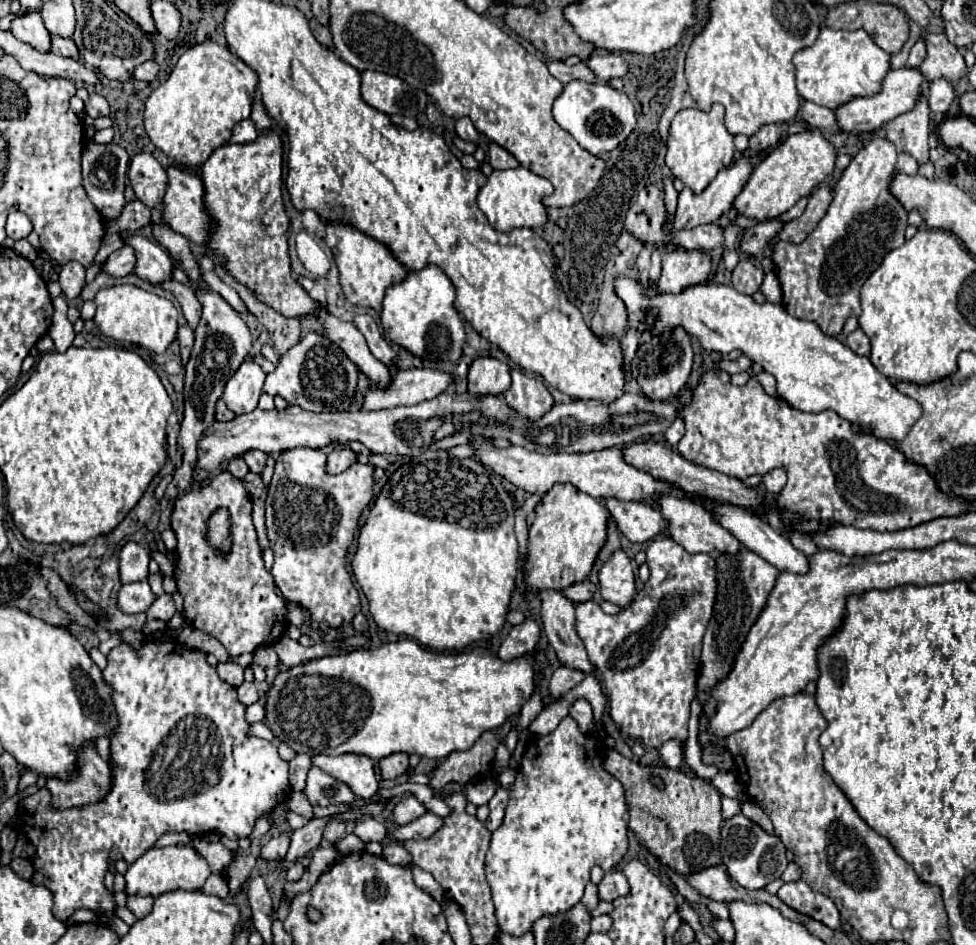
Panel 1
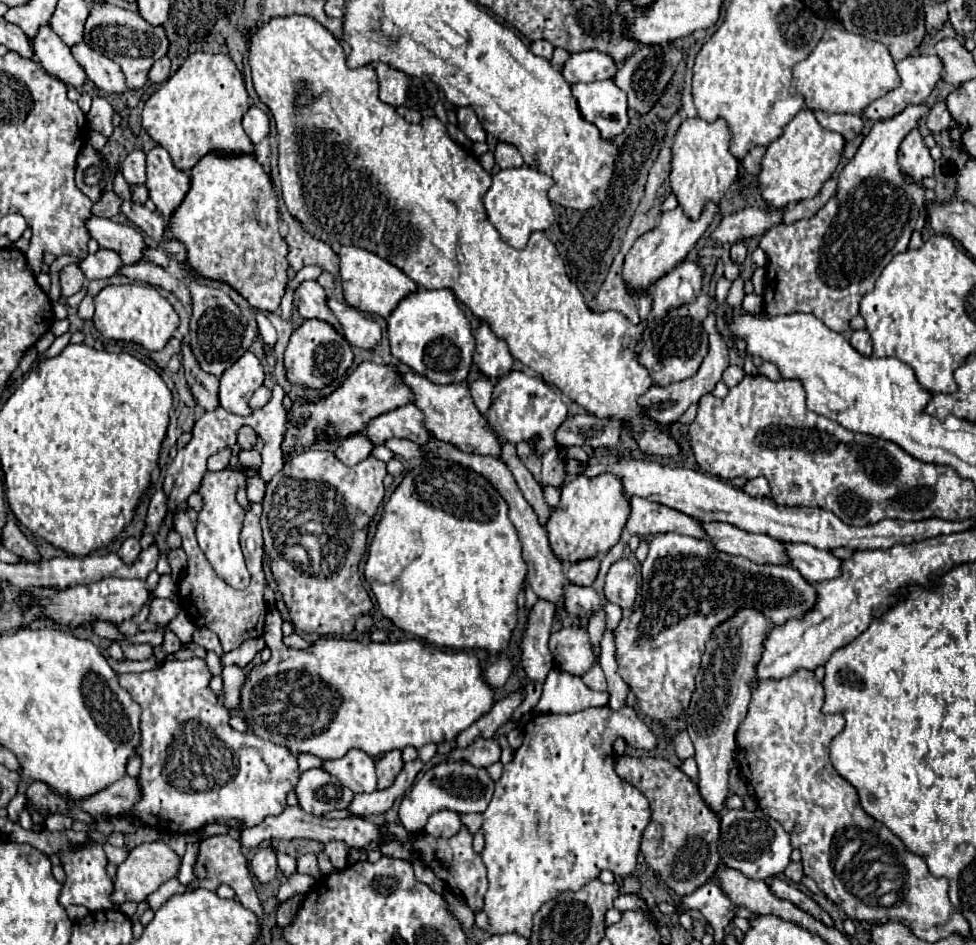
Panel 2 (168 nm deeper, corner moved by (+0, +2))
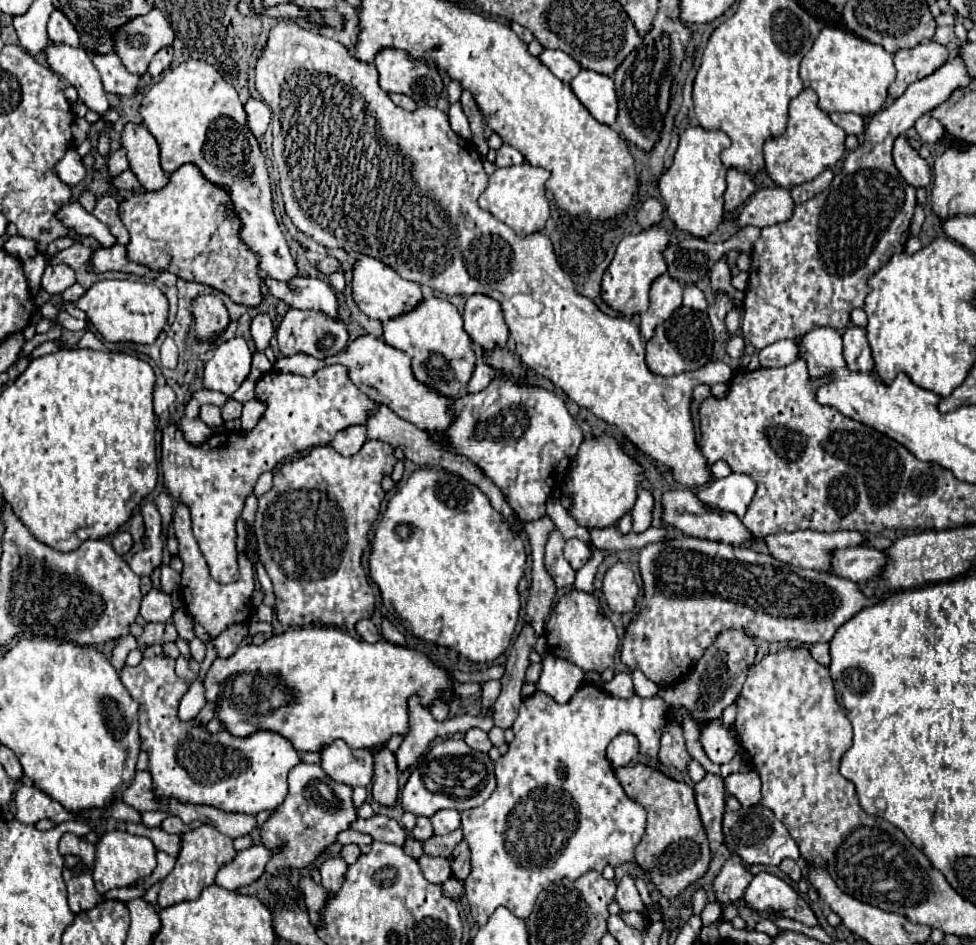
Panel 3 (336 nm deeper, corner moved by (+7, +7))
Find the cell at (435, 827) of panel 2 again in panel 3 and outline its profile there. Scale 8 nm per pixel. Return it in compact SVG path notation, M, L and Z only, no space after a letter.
M442 809L434 813L430 819L436 835L448 835L460 827L460 813L456 809Z

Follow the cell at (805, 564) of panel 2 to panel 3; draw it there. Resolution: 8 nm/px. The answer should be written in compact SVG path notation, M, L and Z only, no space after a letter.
M864 545L836 549L832 553L832 573L856 583L872 581L878 577L878 573L882 573L882 565L886 565L886 553Z

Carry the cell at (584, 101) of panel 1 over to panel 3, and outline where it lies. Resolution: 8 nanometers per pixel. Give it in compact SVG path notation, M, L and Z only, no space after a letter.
M582 69L572 81L570 87L578 101L590 111L590 115L606 125L616 123L618 99L614 91L614 81L608 75L600 75L588 69Z

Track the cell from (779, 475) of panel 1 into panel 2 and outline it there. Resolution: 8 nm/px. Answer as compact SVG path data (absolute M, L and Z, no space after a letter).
M761 476L749 480L743 490L745 490L749 496L769 496L769 494L771 494L771 490L769 490L769 480L767 480L767 478L761 478Z

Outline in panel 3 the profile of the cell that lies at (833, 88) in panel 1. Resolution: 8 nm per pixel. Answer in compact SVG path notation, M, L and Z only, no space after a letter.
M824 27L814 41L814 47L806 53L800 65L800 77L804 87L814 89L818 95L818 107L826 113L856 113L868 117L878 113L888 97L888 87L896 77L894 55L886 53L882 45L868 43L853 32L835 27Z

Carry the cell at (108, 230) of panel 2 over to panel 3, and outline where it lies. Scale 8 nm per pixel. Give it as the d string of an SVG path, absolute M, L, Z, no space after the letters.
M78 201L62 205L58 209L58 219L68 227L74 229L78 235L90 235L102 243L102 247L112 247L116 239L110 235L110 229L98 221L92 213L88 213Z

